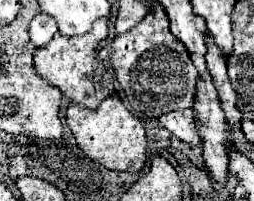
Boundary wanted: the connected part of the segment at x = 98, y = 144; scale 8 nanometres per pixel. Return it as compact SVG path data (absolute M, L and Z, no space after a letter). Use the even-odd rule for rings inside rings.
M117 95L106 98L98 110L88 110L80 104L70 104L66 112L66 124L70 126L78 148L90 158L102 162L102 166L118 172L140 172L146 166L146 136L144 124L134 116Z

